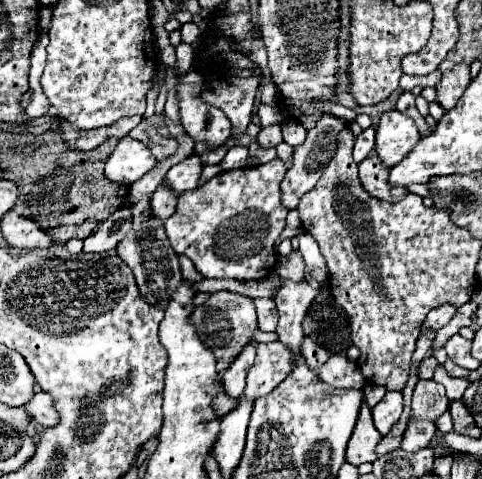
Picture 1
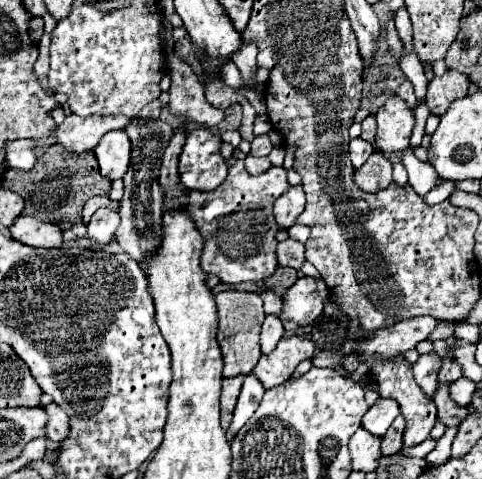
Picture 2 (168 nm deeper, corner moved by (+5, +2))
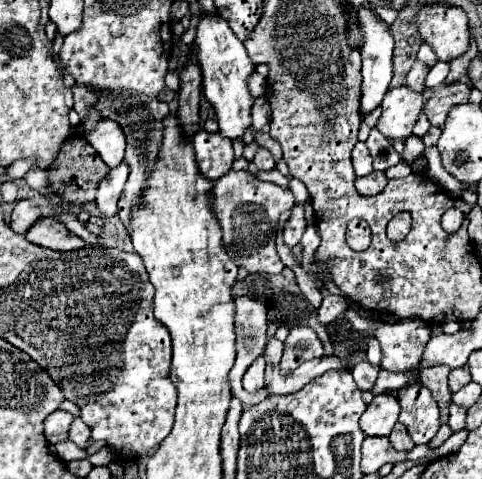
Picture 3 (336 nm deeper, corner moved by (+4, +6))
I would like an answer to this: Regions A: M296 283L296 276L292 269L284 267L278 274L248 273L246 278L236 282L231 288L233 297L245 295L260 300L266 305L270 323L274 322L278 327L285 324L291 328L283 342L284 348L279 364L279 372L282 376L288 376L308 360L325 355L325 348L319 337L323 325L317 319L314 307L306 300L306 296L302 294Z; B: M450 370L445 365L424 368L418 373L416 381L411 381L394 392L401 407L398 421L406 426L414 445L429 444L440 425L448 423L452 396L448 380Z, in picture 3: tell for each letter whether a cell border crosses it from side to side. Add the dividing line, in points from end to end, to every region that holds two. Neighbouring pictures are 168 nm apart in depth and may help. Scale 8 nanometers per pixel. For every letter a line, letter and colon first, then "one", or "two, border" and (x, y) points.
A: two, border (291, 329), (298, 325), (308, 326), (318, 335)
B: two, border (417, 378), (436, 402), (438, 419), (441, 423)

